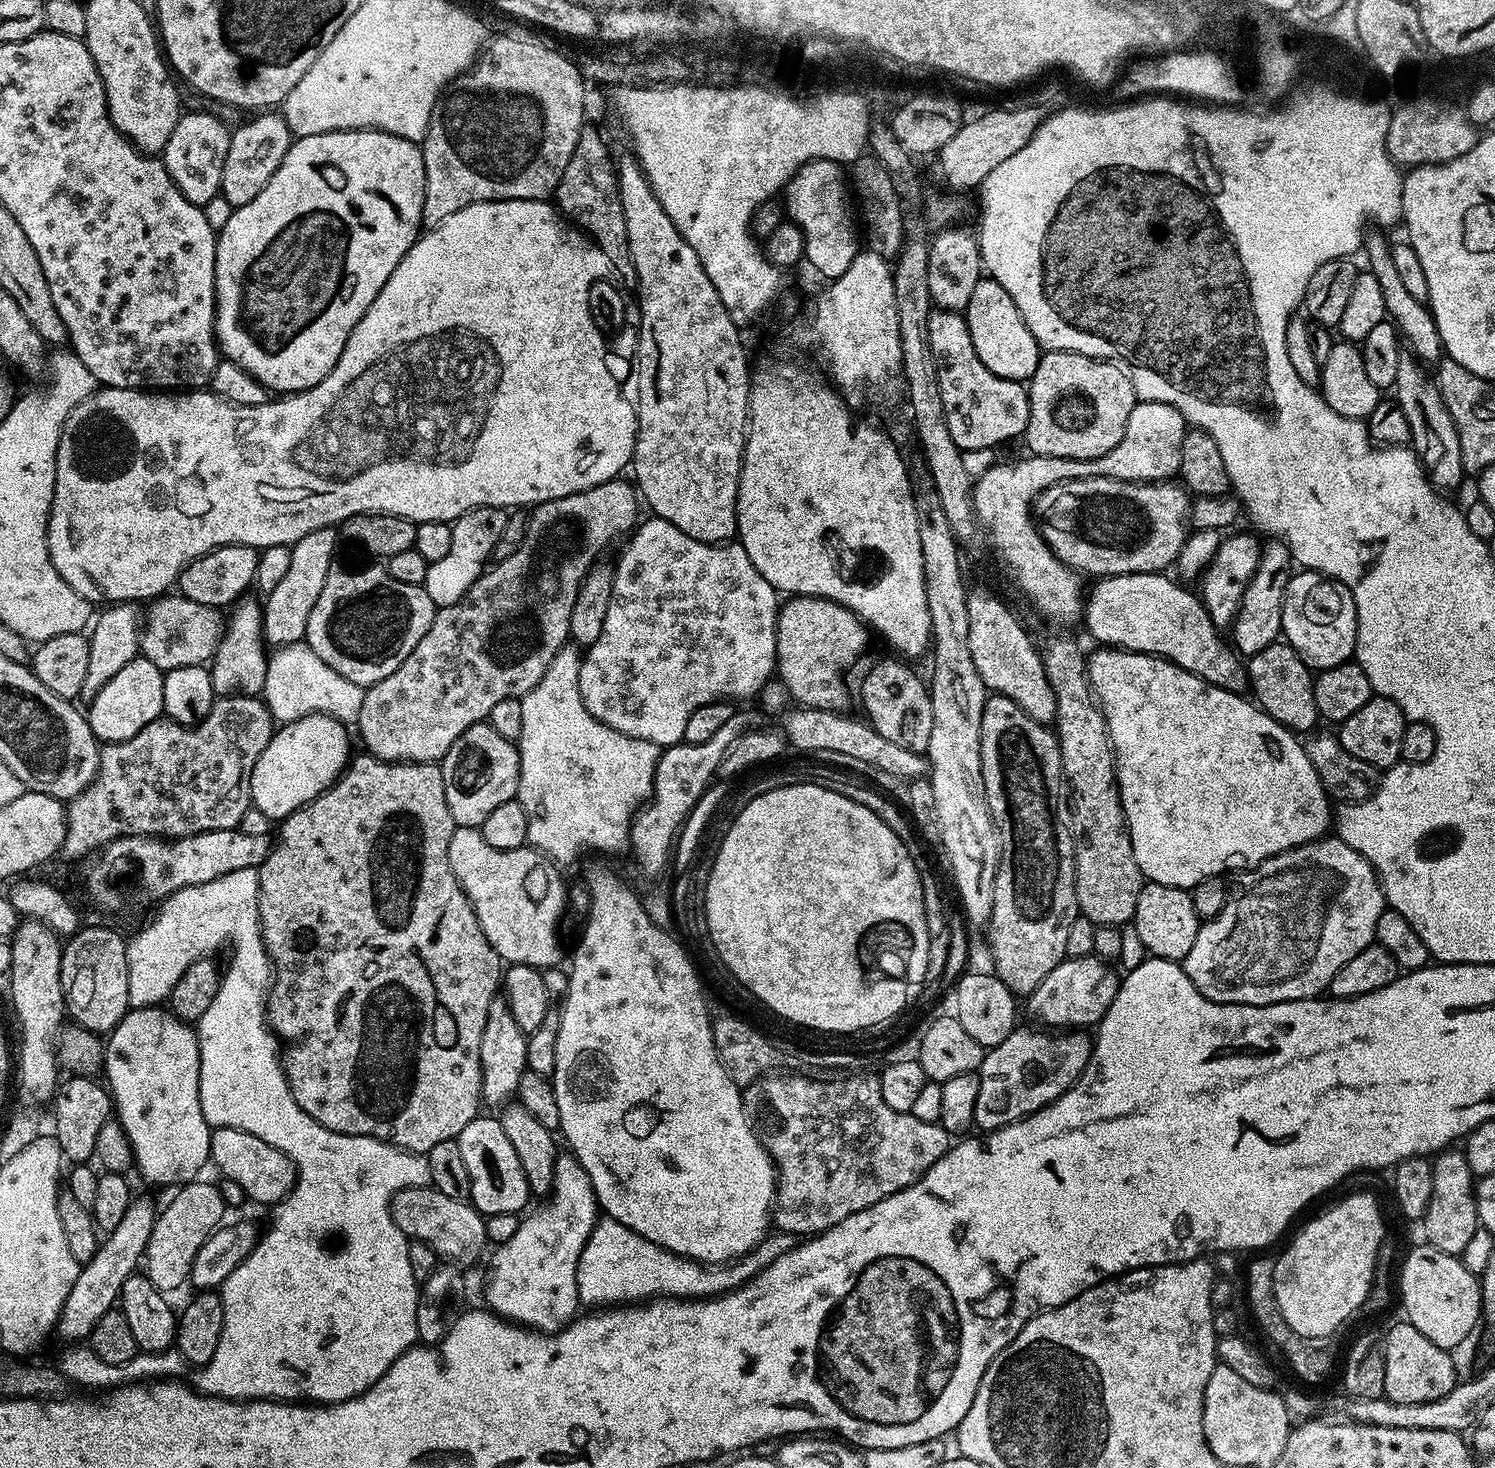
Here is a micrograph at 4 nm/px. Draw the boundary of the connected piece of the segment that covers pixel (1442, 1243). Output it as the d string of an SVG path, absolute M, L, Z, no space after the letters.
M1445 1150L1432 1160L1432 1178L1434 1188L1430 1198L1430 1206L1426 1210L1422 1227L1424 1236L1431 1247L1442 1250L1451 1256L1459 1256L1466 1250L1466 1242L1476 1233L1476 1194L1474 1177L1466 1162L1463 1151Z

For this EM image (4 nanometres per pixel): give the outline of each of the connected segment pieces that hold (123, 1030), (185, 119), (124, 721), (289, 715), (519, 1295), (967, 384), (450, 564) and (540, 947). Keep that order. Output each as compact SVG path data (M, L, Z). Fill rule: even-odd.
M157 1006L149 1008L133 1008L124 1015L118 1022L118 1026L113 1028L106 1040L104 1049L104 1063L102 1072L108 1075L106 1087L112 1097L115 1115L120 1121L120 1125L126 1130L126 1138L130 1138L132 1147L132 1159L135 1171L140 1171L140 1176L148 1184L172 1184L171 1186L183 1186L195 1181L196 1176L207 1165L210 1160L210 1138L212 1128L206 1122L202 1114L202 1102L200 1101L200 1042L197 1033L191 1023L179 1020L167 1007Z
M185 111L181 115L174 126L174 134L170 134L170 142L166 142L162 159L170 178L174 178L174 182L190 202L203 206L206 202L210 202L210 198L220 195L222 168L226 166L226 154L230 150L231 138L229 125L224 125L218 117L211 116L208 112Z
M137 655L135 660L126 662L114 678L98 690L98 694L93 698L86 708L88 724L92 728L97 741L104 744L113 744L134 738L140 730L150 726L150 722L161 719L164 711L162 702L162 686L164 685L164 673L154 662L150 662L143 656Z
M306 643L277 647L268 657L262 699L273 721L283 726L307 716L332 716L341 722L359 721L365 689L338 674Z
M557 1155L554 1162L554 1186L541 1204L544 1205L537 1212L529 1211L521 1219L518 1231L514 1234L514 1238L510 1238L510 1242L501 1244L495 1249L496 1253L492 1256L492 1273L488 1276L488 1289L484 1292L485 1302L483 1303L496 1315L504 1317L513 1324L537 1332L555 1334L560 1329L567 1328L578 1315L578 1309L581 1307L576 1277L578 1258L590 1234L598 1228L596 1224L598 1205L594 1186L575 1156Z
M933 310L928 323L928 341L930 350L938 366L938 386L942 386L942 406L946 410L946 426L950 426L950 438L965 453L980 452L983 448L996 448L1007 440L1023 437L1028 428L1030 418L1030 402L1027 387L1021 381L998 378L998 374L990 374L986 366L982 366L982 358L974 350L974 342L970 342L970 330L967 319L959 312Z
M471 508L466 514L451 521L450 550L446 558L438 558L438 562L428 566L426 582L423 584L437 609L458 602L486 571L486 565L492 560L494 546L498 546L498 538L502 538L502 530L506 530L508 518L509 513L502 508Z
M456 827L450 838L450 866L458 882L468 895L478 922L501 961L513 964L529 964L531 968L546 969L560 961L560 919L566 913L566 887L560 877L561 869L543 852L531 846L518 850L494 850L486 838L475 828Z

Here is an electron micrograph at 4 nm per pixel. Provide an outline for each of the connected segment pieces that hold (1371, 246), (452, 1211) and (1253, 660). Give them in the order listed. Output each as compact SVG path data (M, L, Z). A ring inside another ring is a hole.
M1380 230L1369 231L1365 235L1362 252L1363 255L1368 255L1367 267L1374 274L1374 278L1378 278L1378 286L1382 286L1384 311L1395 324L1399 338L1406 345L1407 351L1425 365L1435 365L1441 359L1444 347L1440 341L1438 326L1432 317L1432 309L1425 301L1412 297L1405 290L1392 261L1390 240L1387 240L1383 235L1387 236Z
M417 1186L400 1190L392 1199L392 1217L398 1230L402 1230L402 1234L407 1236L409 1241L421 1240L423 1244L436 1251L437 1257L457 1266L474 1263L483 1254L484 1247L489 1247L490 1244L484 1225L485 1217L477 1212L468 1200L450 1198L431 1186Z
M1277 642L1266 646L1266 650L1258 650L1258 654L1247 657L1246 667L1250 692L1253 692L1251 695L1255 703L1273 716L1283 728L1296 734L1308 734L1317 727L1313 669L1306 662L1302 662L1302 658L1287 642Z

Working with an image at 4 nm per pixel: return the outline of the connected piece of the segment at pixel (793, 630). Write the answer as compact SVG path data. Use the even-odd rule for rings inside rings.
M821 596L785 599L776 613L776 671L785 693L805 708L843 713L848 688L840 675L868 648L870 629L850 609Z

